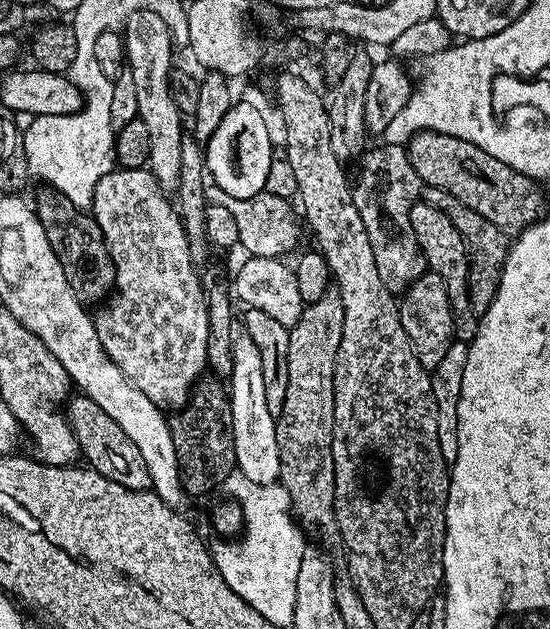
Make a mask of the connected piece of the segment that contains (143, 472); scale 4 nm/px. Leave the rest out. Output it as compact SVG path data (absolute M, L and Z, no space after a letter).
M75 394L69 400L69 407L70 428L74 431L81 458L104 477L116 481L116 485L124 485L128 489L137 491L151 490L148 465L144 465L140 449L132 445L128 433L124 433L124 429L120 429L120 425L116 425L116 421L112 421L112 417L108 417L108 413L104 413L104 409L100 409L100 405L96 405L96 401L92 401L86 395Z

